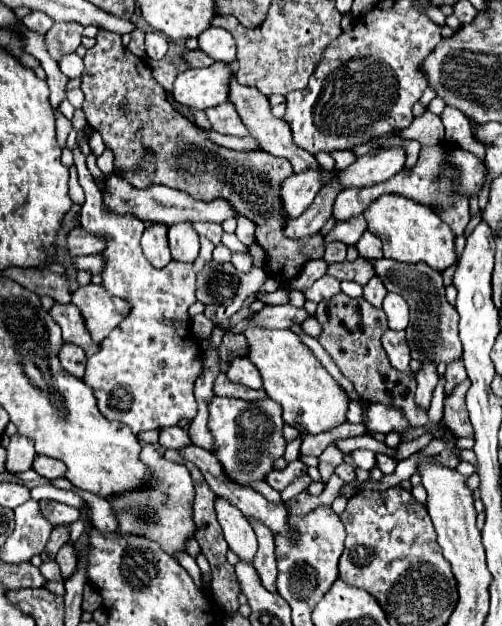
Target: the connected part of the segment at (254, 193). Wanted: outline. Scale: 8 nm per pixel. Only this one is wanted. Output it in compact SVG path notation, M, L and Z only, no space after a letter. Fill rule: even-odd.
M103 28L99 30L97 44L85 54L85 72L81 80L81 90L85 92L85 118L115 152L115 168L125 170L123 178L129 178L131 184L147 188L157 182L189 192L195 200L225 196L233 208L239 208L237 212L241 212L241 216L247 216L257 224L255 240L265 248L271 276L281 284L289 282L291 276L297 276L307 260L323 256L321 234L305 240L289 240L283 236L285 220L281 220L277 184L281 184L285 176L293 174L289 160L277 158L265 150L235 152L213 144L195 124L173 110L163 88L155 82L149 64L129 52L121 44L121 36ZM121 104L129 106L125 116L121 112ZM145 150L155 152L153 160L145 160Z

